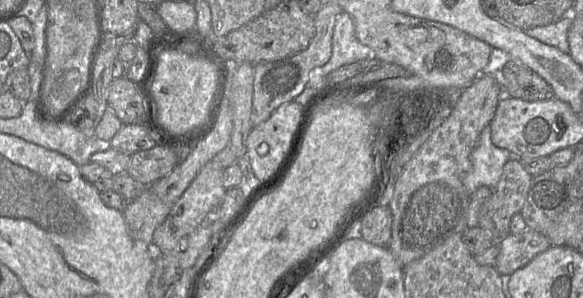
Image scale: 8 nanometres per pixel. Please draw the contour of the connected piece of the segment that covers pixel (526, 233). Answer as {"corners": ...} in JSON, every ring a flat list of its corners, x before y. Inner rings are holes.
{"corners":[[528,227,519,234,509,234,501,242,495,243,499,246,495,268,501,275,508,276,551,246,543,234]]}

